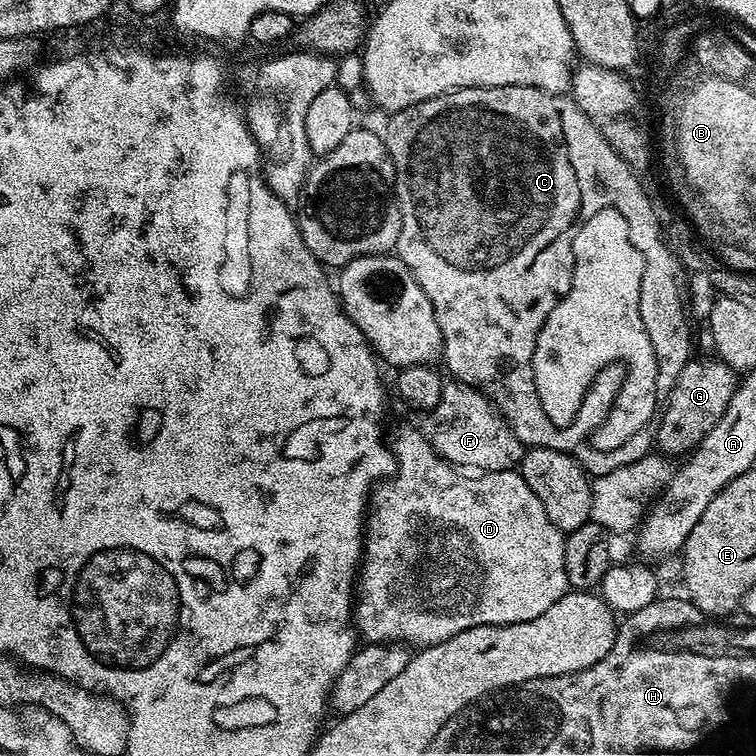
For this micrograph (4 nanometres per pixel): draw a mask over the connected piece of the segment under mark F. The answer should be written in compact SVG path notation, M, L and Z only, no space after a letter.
M447 381L438 406L420 422L423 435L439 456L459 468L476 472L504 472L515 469L526 451L491 400L468 383Z

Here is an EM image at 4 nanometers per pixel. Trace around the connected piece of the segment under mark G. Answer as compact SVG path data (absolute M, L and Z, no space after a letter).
M719 358L711 359L689 359L688 364L678 375L677 381L674 382L668 398L663 401L662 411L654 428L654 444L665 457L673 458L672 456L680 455L683 457L691 453L693 448L697 448L702 438L706 438L706 434L714 430L718 418L726 414L726 406L730 406L730 398L734 398L738 374Z

